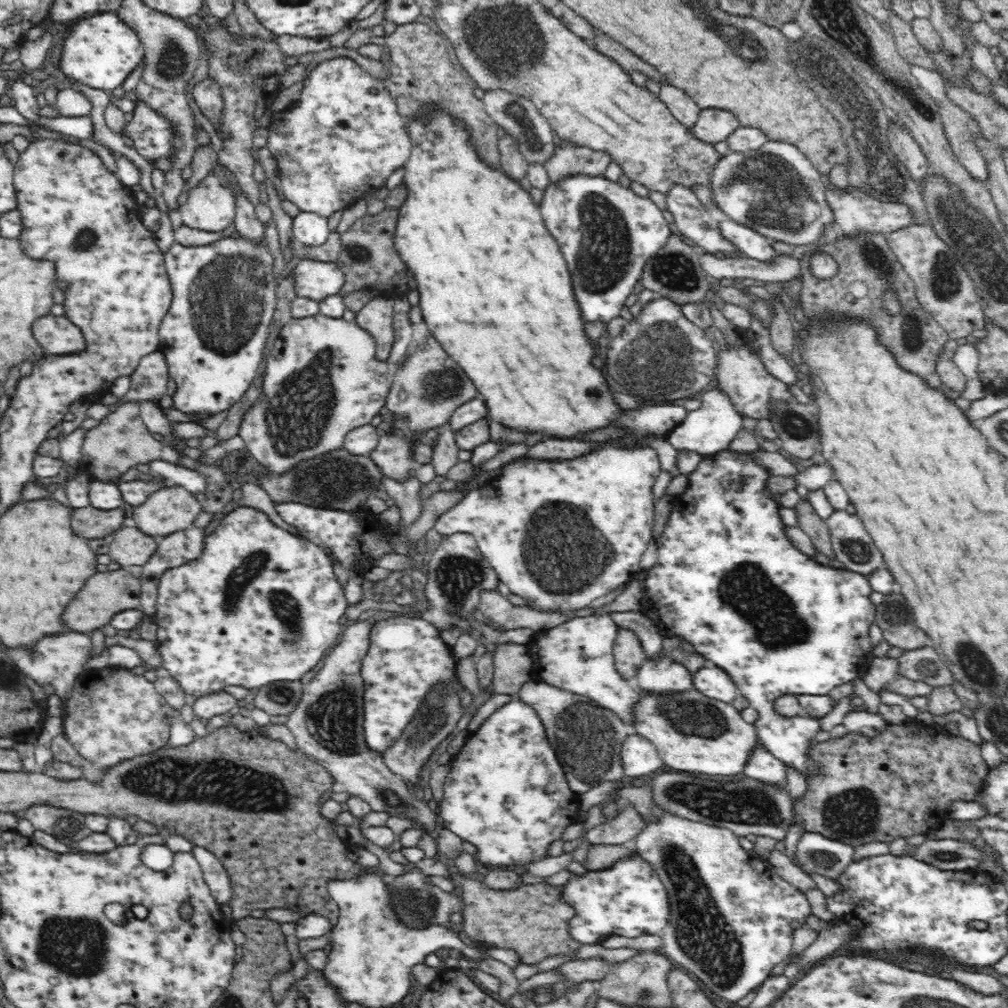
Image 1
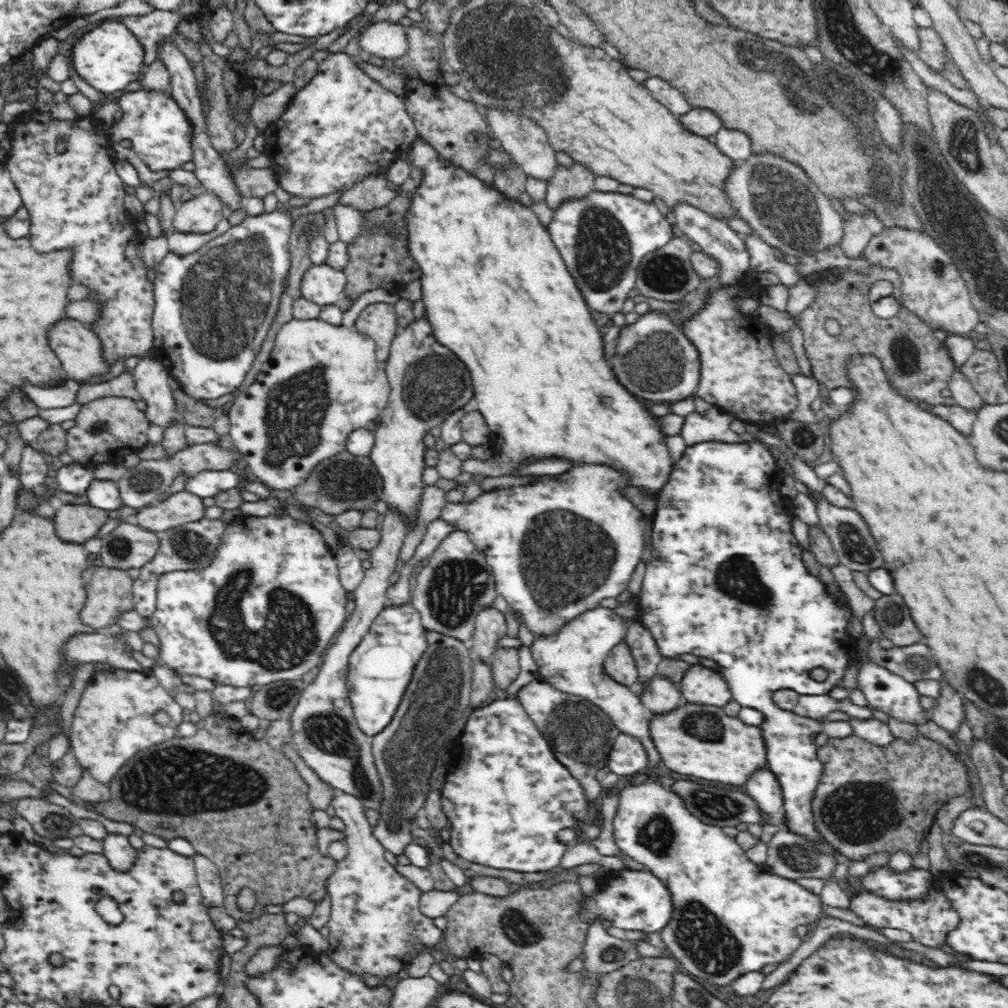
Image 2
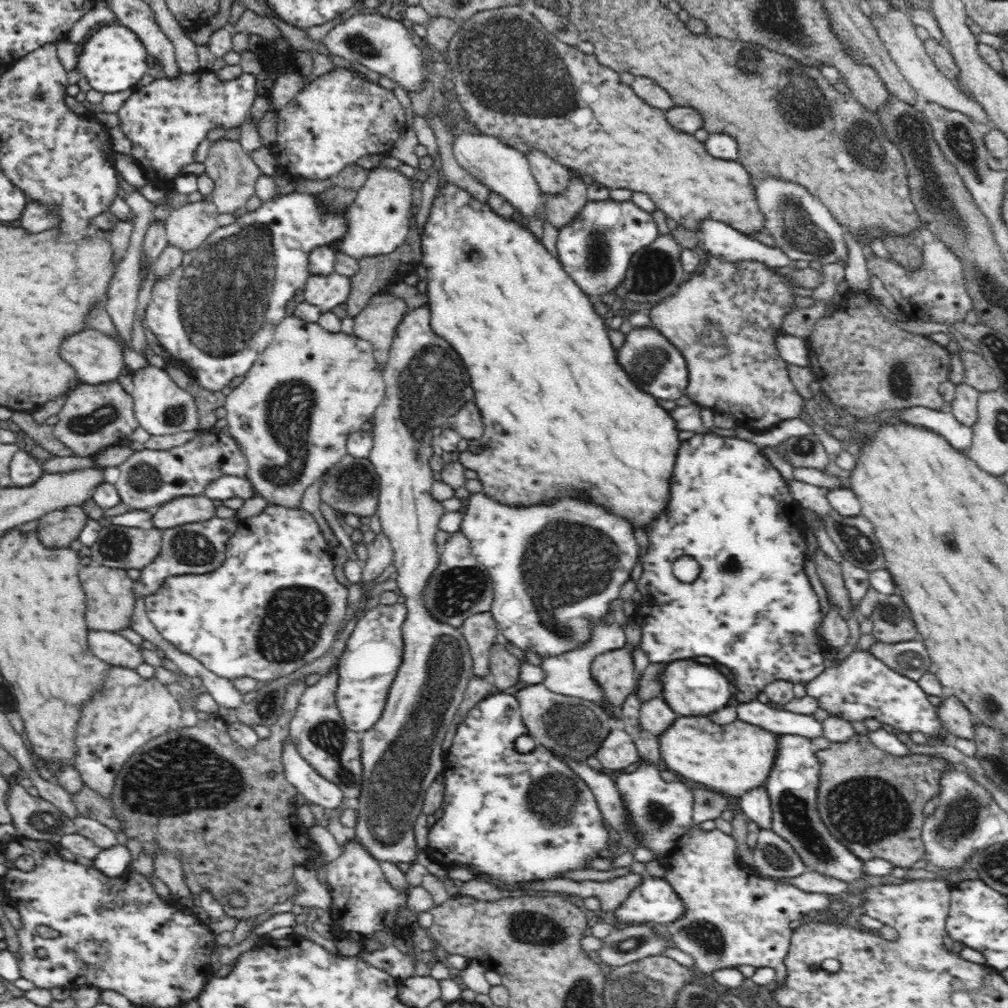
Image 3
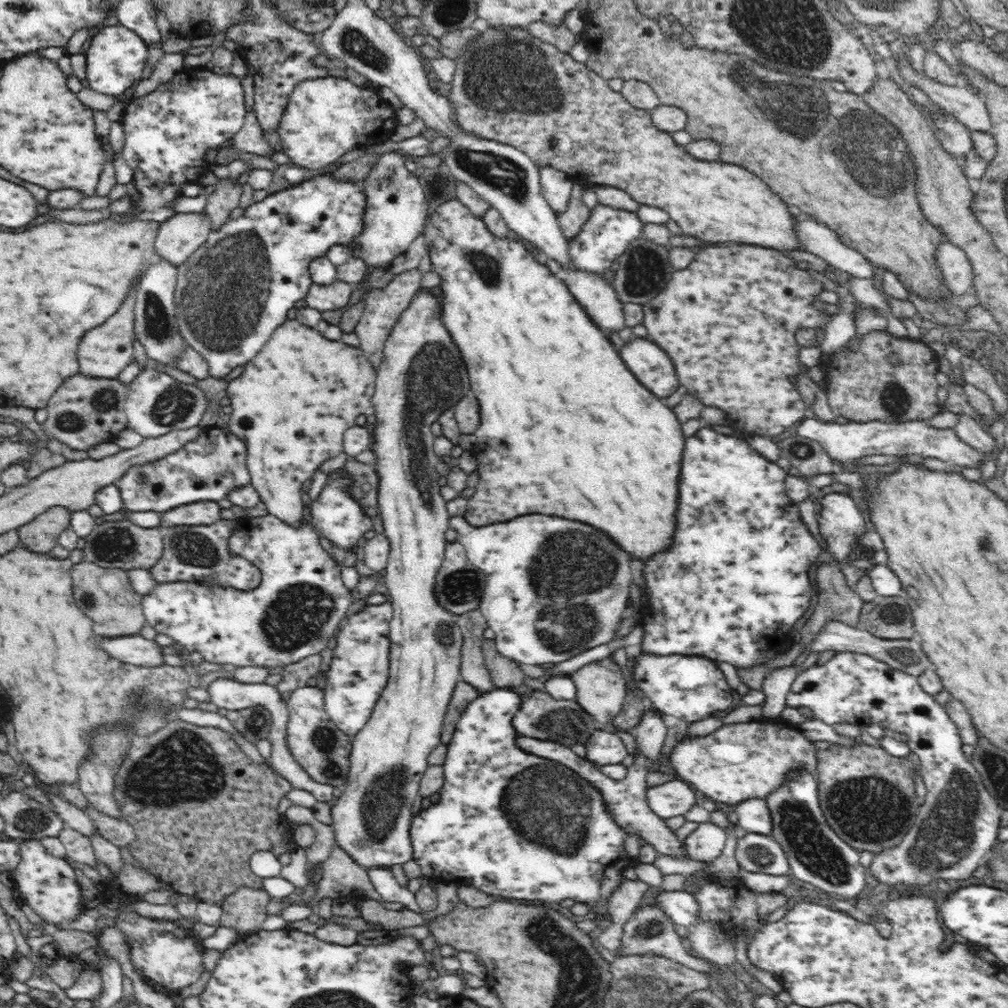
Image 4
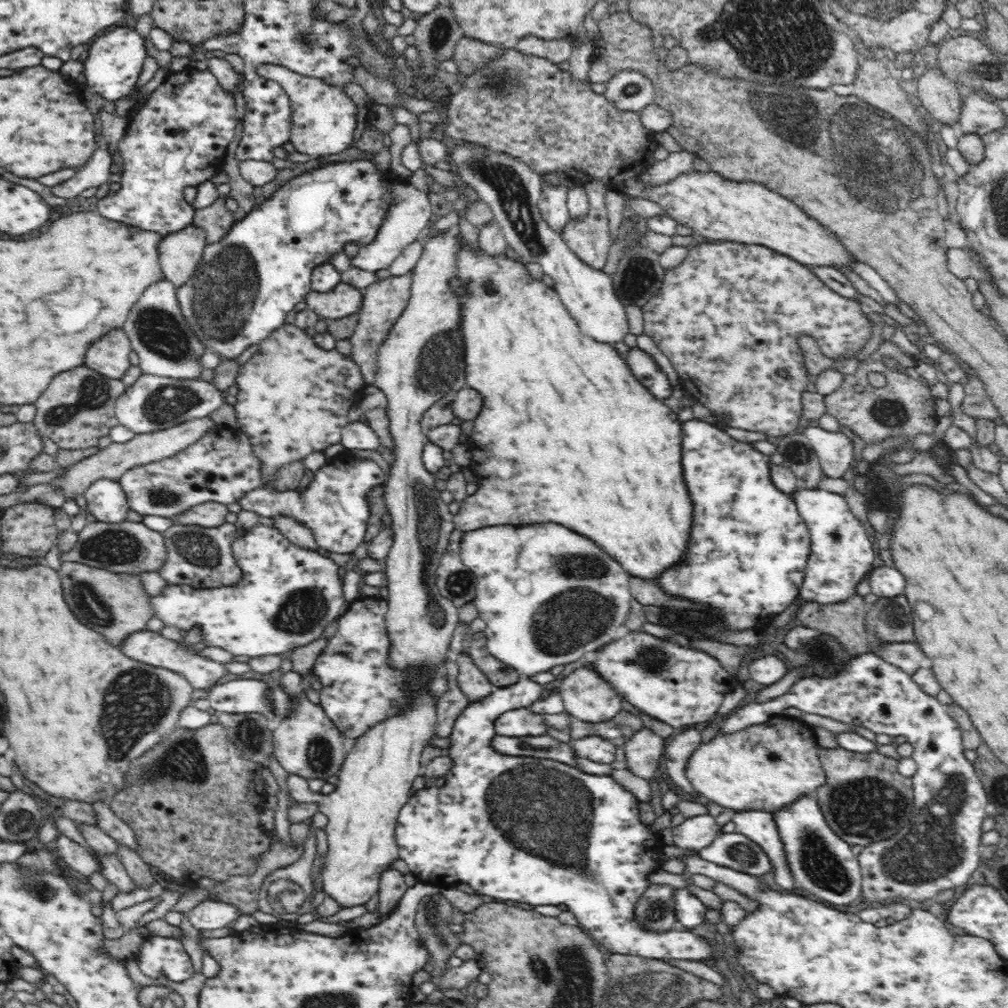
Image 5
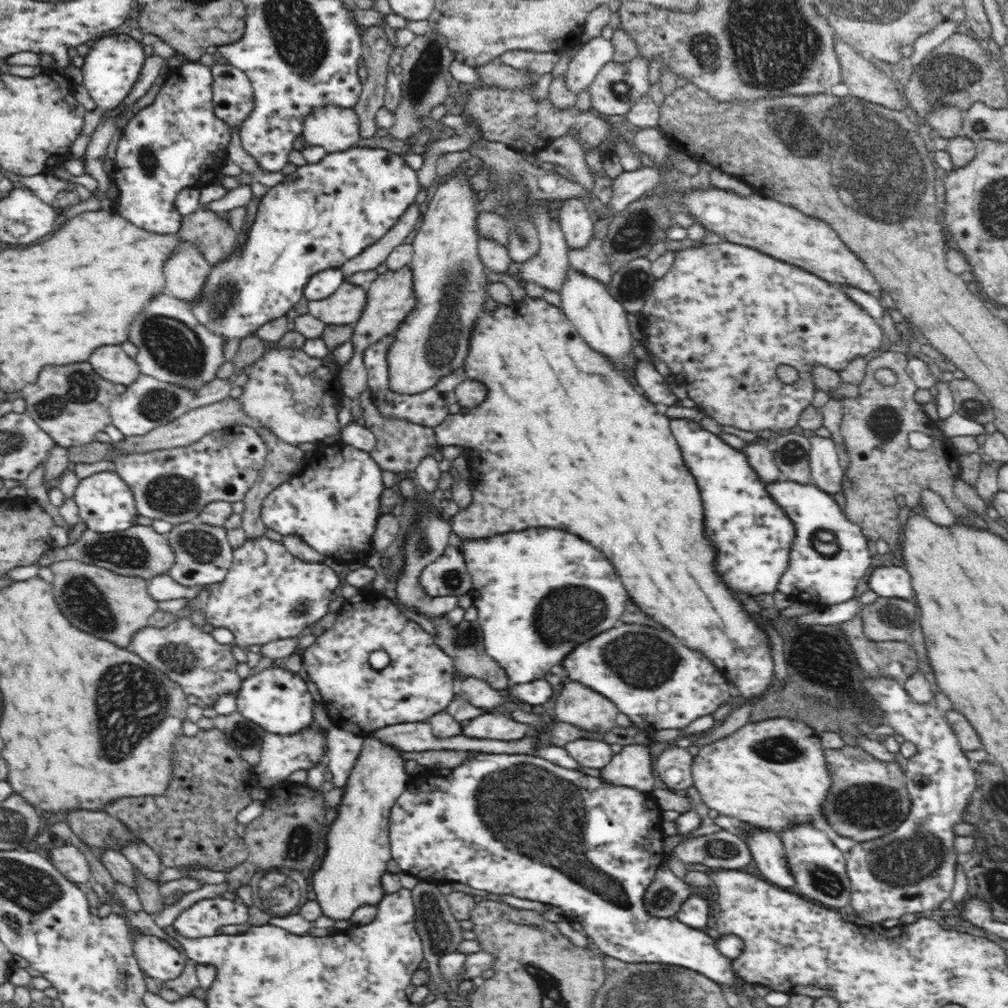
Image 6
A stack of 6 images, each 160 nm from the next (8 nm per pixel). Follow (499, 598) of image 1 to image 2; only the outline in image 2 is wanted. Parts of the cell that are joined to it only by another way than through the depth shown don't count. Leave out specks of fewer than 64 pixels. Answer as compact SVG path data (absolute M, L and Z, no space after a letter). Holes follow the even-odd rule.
M484 608L476 618L474 634L470 638L471 650L475 658L482 659L486 665L497 649L497 642L506 636L506 618L496 608Z

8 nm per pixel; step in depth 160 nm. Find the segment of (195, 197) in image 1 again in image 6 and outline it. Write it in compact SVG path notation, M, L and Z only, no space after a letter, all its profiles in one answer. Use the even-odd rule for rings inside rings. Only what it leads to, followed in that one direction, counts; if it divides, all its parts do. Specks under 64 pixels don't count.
M180 240L165 266L166 288L170 294L188 304L201 299L211 264L196 245Z

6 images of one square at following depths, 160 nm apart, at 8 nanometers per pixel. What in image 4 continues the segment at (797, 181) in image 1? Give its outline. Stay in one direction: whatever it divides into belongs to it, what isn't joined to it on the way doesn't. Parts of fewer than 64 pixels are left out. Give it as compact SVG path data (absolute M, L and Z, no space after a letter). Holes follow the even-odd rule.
M793 210L797 232L800 234L802 245L806 245L807 252L828 262L833 273L858 278L873 279L877 276L876 269L857 250L846 246L830 227L818 223L816 219L808 218Z

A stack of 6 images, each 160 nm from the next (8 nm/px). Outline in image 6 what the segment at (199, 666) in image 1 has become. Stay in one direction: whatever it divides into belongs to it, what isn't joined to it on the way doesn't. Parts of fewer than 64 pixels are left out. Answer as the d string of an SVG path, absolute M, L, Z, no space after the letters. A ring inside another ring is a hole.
M264 535L246 539L240 548L233 549L233 562L223 582L208 585L198 596L188 600L187 610L200 611L206 623L216 628L232 631L234 643L240 647L254 644L268 644L280 638L300 636L310 625L316 625L329 614L330 602L335 600L340 586L339 575L326 564L308 564L304 560L295 559L280 543L272 541Z

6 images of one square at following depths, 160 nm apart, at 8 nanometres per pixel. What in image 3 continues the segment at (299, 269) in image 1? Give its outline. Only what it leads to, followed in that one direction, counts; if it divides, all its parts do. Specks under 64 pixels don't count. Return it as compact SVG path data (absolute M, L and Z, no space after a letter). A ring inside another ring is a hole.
M335 270L327 275L311 273L303 288L305 301L318 307L322 313L346 303L350 291L351 278Z

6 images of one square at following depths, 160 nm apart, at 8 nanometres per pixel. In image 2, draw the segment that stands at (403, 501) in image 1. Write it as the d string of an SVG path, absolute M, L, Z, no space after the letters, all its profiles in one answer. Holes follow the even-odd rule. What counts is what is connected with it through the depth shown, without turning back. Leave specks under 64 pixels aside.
M386 511L383 515L380 545L369 551L372 566L365 570L361 586L354 591L356 609L349 614L344 627L324 652L319 672L314 681L302 690L290 722L293 732L292 745L310 770L324 783L338 786L337 791L355 796L362 801L365 808L374 810L378 810L382 797L382 779L379 778L374 764L372 739L364 734L355 722L354 711L348 699L346 678L350 654L354 652L362 636L366 636L370 631L379 613L388 607L390 576L395 572L404 536L408 534L406 519L402 518L402 515L395 514L394 511Z

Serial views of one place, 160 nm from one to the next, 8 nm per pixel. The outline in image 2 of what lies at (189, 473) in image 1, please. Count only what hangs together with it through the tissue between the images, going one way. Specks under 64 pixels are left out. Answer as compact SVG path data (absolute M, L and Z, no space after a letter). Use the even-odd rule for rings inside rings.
M230 469L221 471L200 471L187 480L186 490L200 498L213 497L219 492L238 486L238 475Z

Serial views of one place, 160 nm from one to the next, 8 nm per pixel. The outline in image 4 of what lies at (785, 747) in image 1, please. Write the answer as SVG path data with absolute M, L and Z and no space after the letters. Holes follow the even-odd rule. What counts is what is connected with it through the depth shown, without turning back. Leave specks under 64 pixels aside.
M709 426L700 428L685 440L681 468L678 528L674 532L674 544L670 544L670 548L662 556L654 556L654 560L648 560L644 566L644 578L646 578L650 596L648 603L643 607L643 616L639 622L644 629L641 651L658 656L668 656L668 654L703 656L712 661L728 662L736 668L762 666L764 662L772 660L774 656L787 650L787 644L792 642L788 638L790 629L810 608L810 597L814 589L808 570L811 569L812 562L816 562L816 558L819 558L822 553L820 544L816 538L812 538L808 527L800 520L796 502L786 494L784 478L787 476L787 471L762 456L744 438L736 438L729 432L720 433ZM798 772L786 788L778 787L774 796L765 799L748 799L735 805L738 826L746 833L756 833L773 837L780 843L790 863L790 874L814 884L831 896L842 896L842 900L852 900L864 894L868 887L866 868L858 859L858 853L842 840L828 825L819 803L818 781L816 774Z

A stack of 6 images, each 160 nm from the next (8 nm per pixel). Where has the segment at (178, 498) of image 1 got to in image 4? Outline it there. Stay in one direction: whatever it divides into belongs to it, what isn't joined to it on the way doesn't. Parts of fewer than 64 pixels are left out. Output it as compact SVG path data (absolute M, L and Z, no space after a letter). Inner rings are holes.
M216 501L182 505L162 513L161 527L214 524L221 519L220 509Z

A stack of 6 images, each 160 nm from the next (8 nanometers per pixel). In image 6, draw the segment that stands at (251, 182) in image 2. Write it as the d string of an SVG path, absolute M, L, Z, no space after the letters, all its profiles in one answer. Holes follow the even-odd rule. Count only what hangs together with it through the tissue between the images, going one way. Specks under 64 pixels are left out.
M199 209L183 216L175 234L180 240L196 245L204 259L215 265L232 255L238 232L216 212Z

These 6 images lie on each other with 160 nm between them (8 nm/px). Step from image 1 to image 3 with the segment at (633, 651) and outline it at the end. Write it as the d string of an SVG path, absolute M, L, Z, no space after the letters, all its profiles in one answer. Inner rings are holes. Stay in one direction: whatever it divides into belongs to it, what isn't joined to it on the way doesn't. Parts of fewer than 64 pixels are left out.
M624 647L598 654L590 664L590 676L603 692L600 707L612 722L618 720L622 704L638 686L633 656Z

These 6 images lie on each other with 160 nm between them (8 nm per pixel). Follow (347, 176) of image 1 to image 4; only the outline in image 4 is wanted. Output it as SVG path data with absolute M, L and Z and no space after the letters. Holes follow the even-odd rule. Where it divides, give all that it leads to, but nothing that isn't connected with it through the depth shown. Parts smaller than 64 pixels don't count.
M334 77L299 82L278 128L282 152L296 169L330 166L355 147L386 143L398 126L396 111L370 85L361 88L346 78Z

